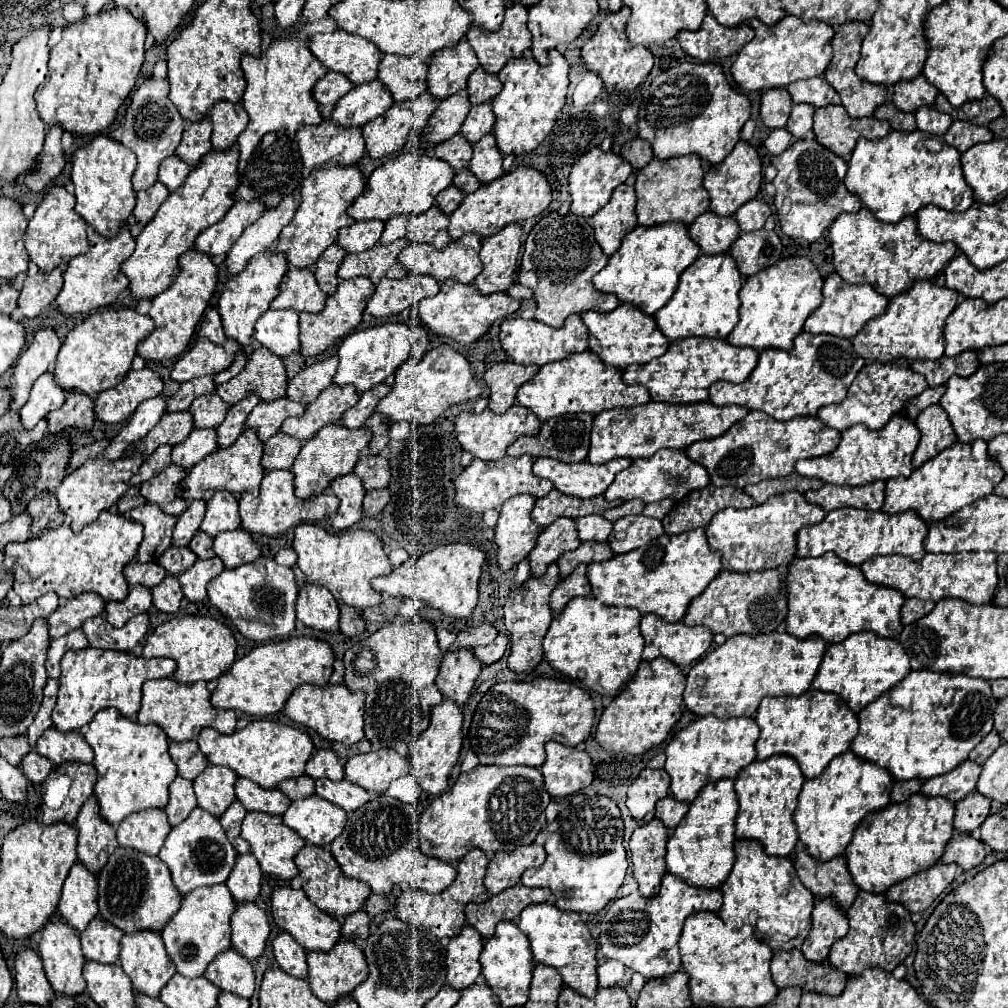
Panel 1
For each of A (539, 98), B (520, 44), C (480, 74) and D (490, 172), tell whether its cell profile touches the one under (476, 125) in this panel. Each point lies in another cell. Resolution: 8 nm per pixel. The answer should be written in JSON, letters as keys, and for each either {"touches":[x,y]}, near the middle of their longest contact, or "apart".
{"A":{"touches":[494,115]},"B":"apart","C":{"touches":[481,102]},"D":{"touches":[481,137]}}

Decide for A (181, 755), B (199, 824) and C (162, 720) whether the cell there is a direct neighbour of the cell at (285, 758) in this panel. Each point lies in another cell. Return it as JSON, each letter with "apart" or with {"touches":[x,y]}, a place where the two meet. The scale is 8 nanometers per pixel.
{"A":{"touches":[201,751]},"B":"apart","C":{"touches":[215,729]}}

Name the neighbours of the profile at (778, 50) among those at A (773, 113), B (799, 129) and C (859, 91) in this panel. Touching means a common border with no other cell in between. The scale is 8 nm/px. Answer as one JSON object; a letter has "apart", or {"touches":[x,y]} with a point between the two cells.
{"A":{"touches":[774,87]},"B":"apart","C":{"touches":[832,53]}}

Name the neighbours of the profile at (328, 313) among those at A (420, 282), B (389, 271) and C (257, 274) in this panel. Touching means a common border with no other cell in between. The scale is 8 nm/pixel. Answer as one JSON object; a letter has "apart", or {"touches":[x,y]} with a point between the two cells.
{"A":{"touches":[370,297]},"B":{"touches":[357,276]},"C":"apart"}

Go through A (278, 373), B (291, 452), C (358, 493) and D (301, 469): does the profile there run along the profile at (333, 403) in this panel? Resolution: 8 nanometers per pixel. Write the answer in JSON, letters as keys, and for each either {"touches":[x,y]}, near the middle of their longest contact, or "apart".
{"A":"apart","B":{"touches":[291,435]},"C":"apart","D":{"touches":[320,429]}}

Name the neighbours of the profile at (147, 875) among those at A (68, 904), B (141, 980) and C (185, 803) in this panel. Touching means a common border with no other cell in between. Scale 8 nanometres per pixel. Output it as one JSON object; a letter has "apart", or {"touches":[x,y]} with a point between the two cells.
{"A":{"touches":[97,894]},"B":{"touches":[144,929]},"C":"apart"}

